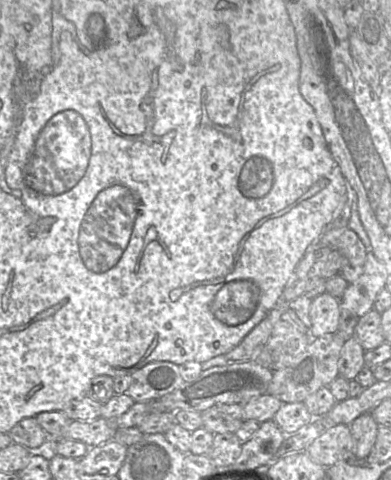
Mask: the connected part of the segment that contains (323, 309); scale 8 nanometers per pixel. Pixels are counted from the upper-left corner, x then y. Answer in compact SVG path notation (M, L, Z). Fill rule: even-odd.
M327 292L313 298L309 310L311 339L337 333L341 309L340 299Z

